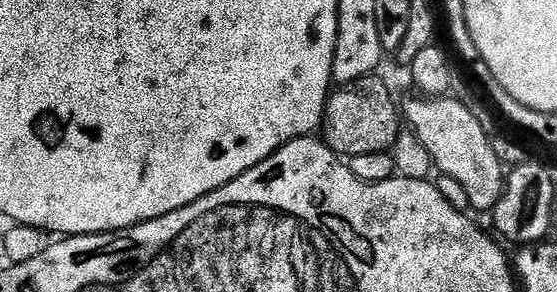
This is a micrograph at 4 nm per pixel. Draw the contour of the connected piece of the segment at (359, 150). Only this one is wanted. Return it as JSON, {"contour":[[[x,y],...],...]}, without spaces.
{"contour":[[[379,75],[362,77],[351,85],[336,88],[328,96],[327,107],[323,111],[321,137],[334,153],[344,159],[370,155],[373,151],[386,153],[394,150],[395,140],[399,138],[399,121],[401,125],[401,109],[395,106],[390,87]]]}

